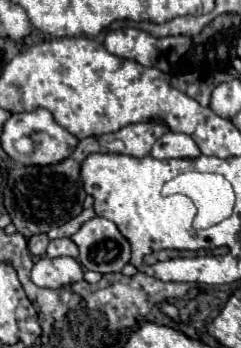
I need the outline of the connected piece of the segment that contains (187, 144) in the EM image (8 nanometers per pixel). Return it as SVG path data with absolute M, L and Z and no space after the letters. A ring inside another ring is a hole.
M166 132L162 138L156 140L152 148L154 158L198 158L200 150L196 142L180 132Z

